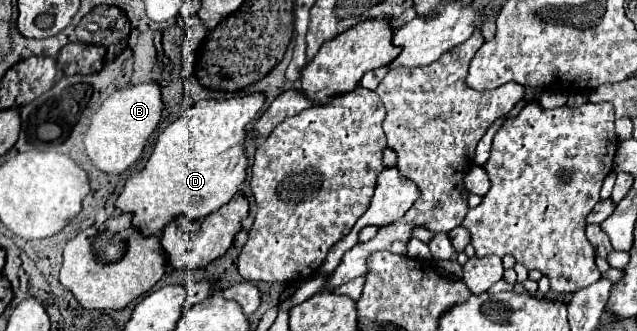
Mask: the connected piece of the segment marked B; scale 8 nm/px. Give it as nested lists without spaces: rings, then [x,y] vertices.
[[[142,83],[142,85],[132,85],[128,89],[120,89],[112,93],[102,107],[94,113],[90,129],[84,139],[84,147],[92,163],[110,175],[124,173],[132,163],[138,161],[138,157],[144,151],[146,141],[158,127],[162,119],[162,93],[160,85],[156,83]]]

